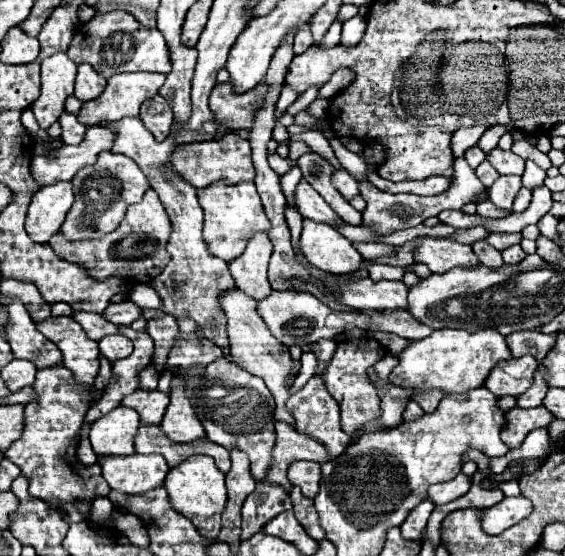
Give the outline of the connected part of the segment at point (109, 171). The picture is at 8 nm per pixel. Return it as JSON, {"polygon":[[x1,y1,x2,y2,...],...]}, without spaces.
{"polygon":[[102,152,98,162,92,166,84,166,72,178,74,184,74,206,62,224,62,232,68,240,86,240,86,238,102,238,118,228,124,218,124,212,130,204,140,202,144,192,150,188,148,178,142,174,138,164,114,152]]}

